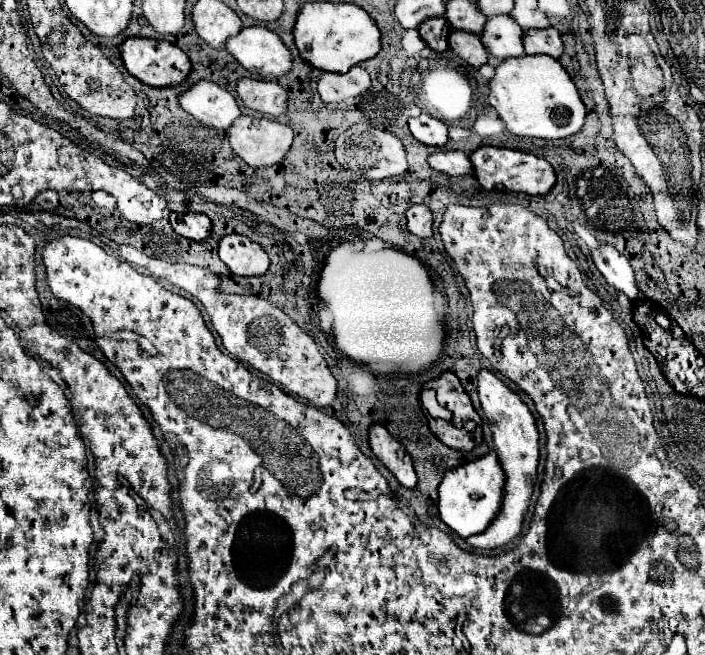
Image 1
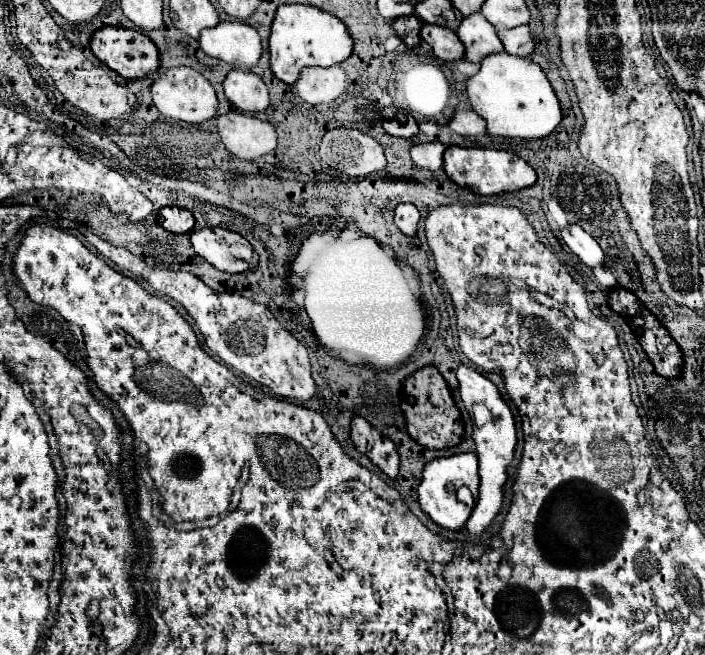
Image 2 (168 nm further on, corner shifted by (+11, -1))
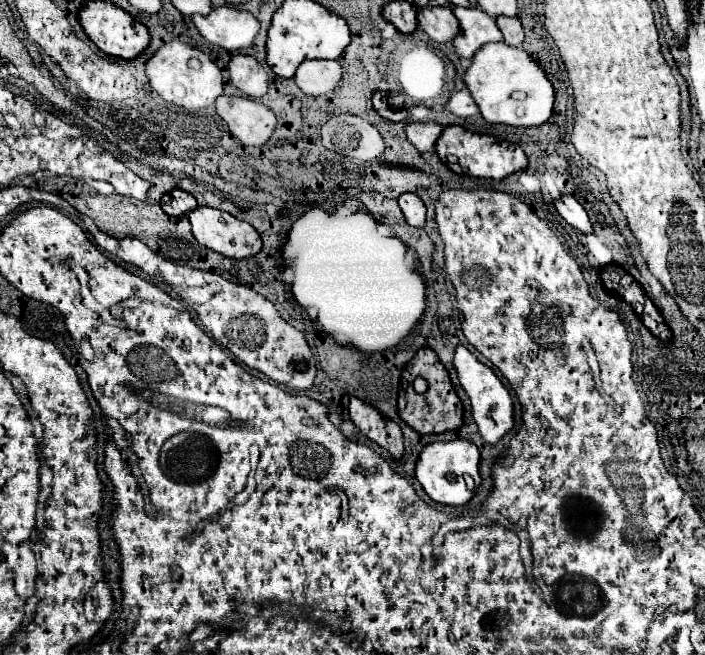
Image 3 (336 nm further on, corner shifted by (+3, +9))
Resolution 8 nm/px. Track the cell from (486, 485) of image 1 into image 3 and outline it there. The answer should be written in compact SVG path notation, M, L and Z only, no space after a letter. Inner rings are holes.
M452 440L452 442L432 442L428 444L416 464L416 480L422 484L424 492L438 504L448 506L464 506L474 498L474 492L468 492L464 484L464 474L470 474L480 486L482 478L478 472L480 466L480 450L476 444L468 440Z

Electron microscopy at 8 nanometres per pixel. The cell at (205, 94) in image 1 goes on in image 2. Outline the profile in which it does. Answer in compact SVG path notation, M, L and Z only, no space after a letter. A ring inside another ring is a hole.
M180 66L180 68L170 68L166 72L160 72L158 78L152 82L150 92L152 92L154 106L168 118L182 120L188 124L200 124L200 122L216 116L218 100L216 100L214 86L200 72L196 72L192 68Z

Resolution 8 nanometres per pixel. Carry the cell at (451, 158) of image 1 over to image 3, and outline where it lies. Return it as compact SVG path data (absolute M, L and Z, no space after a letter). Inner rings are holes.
M414 122L406 126L406 136L408 140L420 150L420 152L434 152L436 150L436 140L442 134L442 126L438 124L422 124L422 122Z

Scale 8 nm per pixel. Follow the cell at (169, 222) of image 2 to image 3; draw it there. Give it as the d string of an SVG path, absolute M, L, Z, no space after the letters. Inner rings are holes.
M172 190L168 194L162 196L162 210L168 216L180 216L180 214L190 214L192 210L196 210L198 202L192 194L184 192L184 190Z

